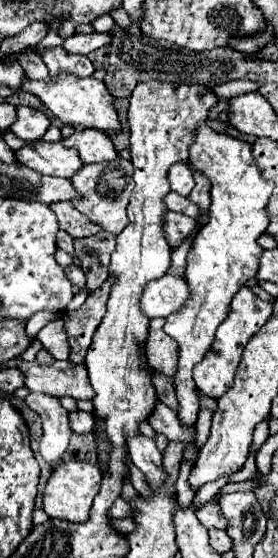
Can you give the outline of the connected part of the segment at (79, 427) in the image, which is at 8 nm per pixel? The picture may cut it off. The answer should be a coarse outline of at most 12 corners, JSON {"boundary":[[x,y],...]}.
{"boundary":[[75,411],[69,415],[71,429],[91,433],[95,425],[93,413]]}

